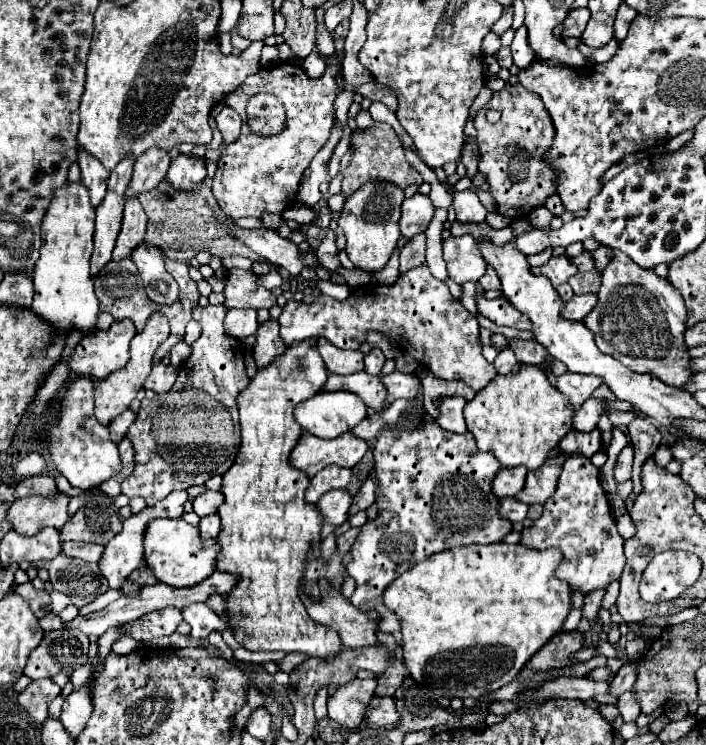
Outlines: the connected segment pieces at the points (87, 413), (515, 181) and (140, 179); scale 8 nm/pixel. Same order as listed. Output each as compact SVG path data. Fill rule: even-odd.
M77 378L69 384L65 400L61 404L59 422L51 426L51 432L47 434L47 438L41 438L41 442L47 444L57 470L75 488L95 488L121 470L117 444L109 440L109 430L101 426L93 414L93 382L87 378Z
M521 84L505 86L495 92L493 98L477 112L477 146L479 146L479 172L489 184L489 194L497 202L497 212L509 220L527 216L533 208L541 206L543 200L555 194L555 174L551 164L543 162L545 150L551 146L555 128L551 124L549 112L543 108L543 102L535 92L525 90ZM493 108L501 112L501 120L491 124L485 118L485 112Z
M149 148L143 156L139 156L135 160L133 178L127 186L125 198L131 198L131 196L137 196L139 192L149 192L149 190L157 188L157 184L167 174L169 162L171 162L169 154L159 148Z

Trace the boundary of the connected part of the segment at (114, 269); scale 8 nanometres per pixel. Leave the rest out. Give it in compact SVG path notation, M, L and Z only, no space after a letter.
M125 258L121 262L111 260L103 268L103 272L95 278L95 294L97 294L99 302L101 302L101 312L111 314L117 322L129 318L135 324L137 330L143 330L147 318L151 316L151 312L155 312L155 308L159 308L143 292L143 280L139 280L139 270L135 268L131 258Z

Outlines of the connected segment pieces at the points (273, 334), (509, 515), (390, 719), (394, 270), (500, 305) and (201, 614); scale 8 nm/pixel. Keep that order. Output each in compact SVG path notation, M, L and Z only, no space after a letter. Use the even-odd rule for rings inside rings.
M267 320L257 330L257 344L253 348L253 358L257 368L271 364L275 358L283 356L283 342L279 338L279 324L277 320Z
M505 498L499 502L499 516L505 516L505 520L517 524L527 518L527 504L517 502L515 498Z
M383 696L383 698L373 698L369 708L367 708L367 724L389 728L399 724L399 712L395 708L395 696Z
M401 236L399 242L397 242L397 248L391 254L391 260L387 262L387 266L381 272L371 274L371 282L373 284L395 284L395 280L399 278L399 252L405 246L405 242L407 242L407 238Z
M479 292L475 296L477 300L477 310L489 318L491 322L495 322L497 326L511 326L517 330L531 330L529 320L525 320L525 316L515 310L513 304L509 304L505 298L497 298L497 300L485 300L483 292ZM525 320L525 324L521 324Z
M193 604L183 610L183 620L191 626L193 638L207 638L211 632L223 632L227 626L221 616L217 616L207 604Z

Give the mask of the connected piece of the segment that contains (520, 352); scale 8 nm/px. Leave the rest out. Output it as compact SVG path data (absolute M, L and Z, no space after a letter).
M509 340L509 348L515 352L517 360L523 364L541 366L547 358L547 350L535 340Z

